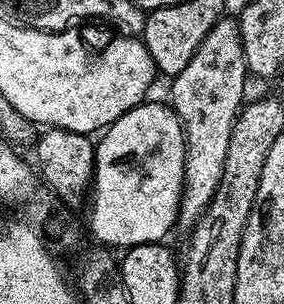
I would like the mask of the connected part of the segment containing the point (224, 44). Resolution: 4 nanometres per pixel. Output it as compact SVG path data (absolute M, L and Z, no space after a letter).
M224 16L213 28L209 28L209 36L201 40L197 52L179 74L170 79L171 99L169 105L179 117L185 135L185 176L183 177L183 194L179 197L178 229L189 232L197 224L197 220L205 212L205 208L213 200L217 192L217 184L221 184L221 172L225 168L225 151L229 148L229 132L233 132L233 124L244 105L243 85L249 79L247 61L243 55L243 45L239 35L239 24L234 17Z

